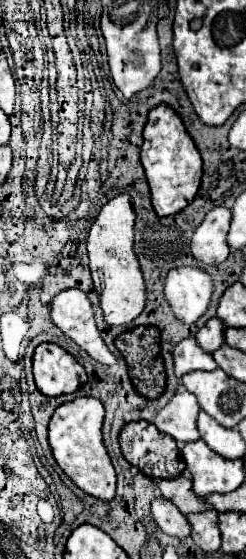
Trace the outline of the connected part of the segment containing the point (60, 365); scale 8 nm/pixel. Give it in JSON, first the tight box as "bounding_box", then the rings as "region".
{"bounding_box":[33,343,87,397],"region":[[[41,343],[35,349],[33,375],[37,389],[47,397],[75,393],[87,383],[87,373],[77,359],[55,343]]]}

